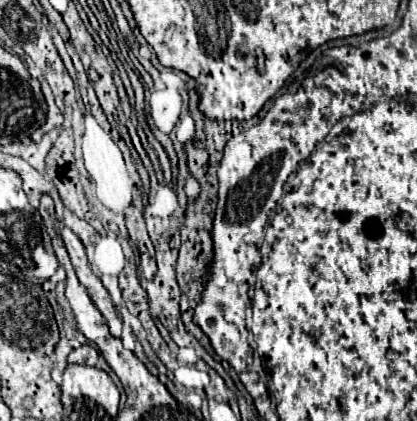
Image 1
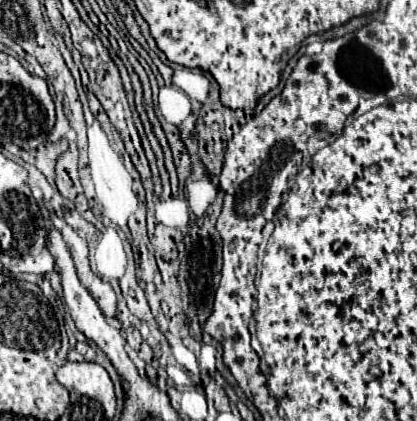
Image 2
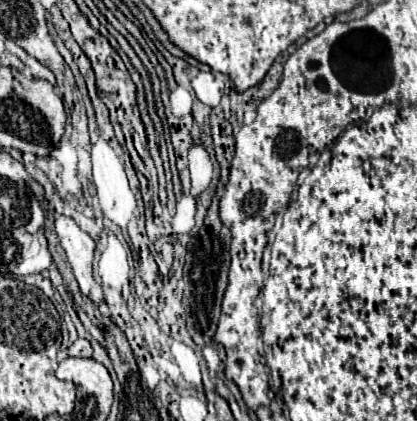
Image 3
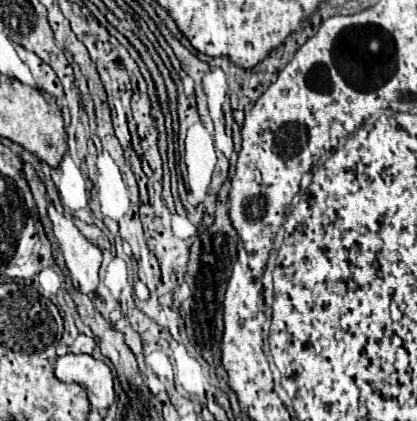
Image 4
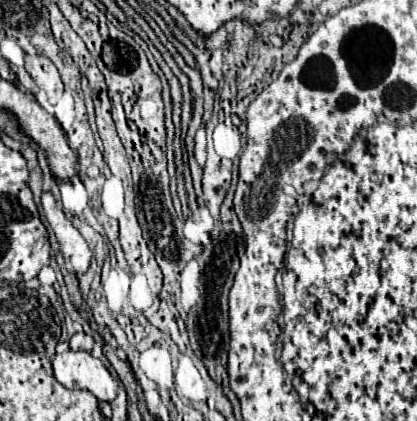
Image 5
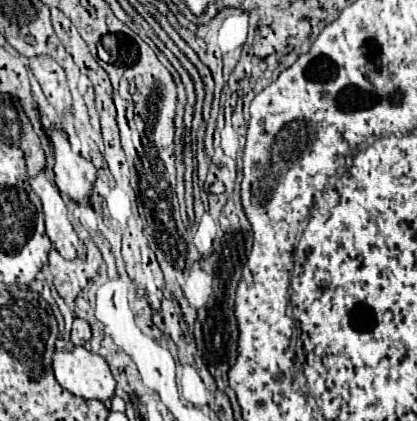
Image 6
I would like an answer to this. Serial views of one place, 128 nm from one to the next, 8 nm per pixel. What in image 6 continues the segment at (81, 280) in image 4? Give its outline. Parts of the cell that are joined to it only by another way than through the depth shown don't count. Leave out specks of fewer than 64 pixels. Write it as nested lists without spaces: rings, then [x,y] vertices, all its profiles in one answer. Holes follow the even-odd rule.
[[[42,170],[38,176],[30,178],[30,186],[32,190],[38,194],[38,198],[42,200],[44,206],[44,216],[46,216],[46,234],[52,240],[52,244],[56,246],[56,250],[72,260],[76,256],[76,246],[78,246],[78,236],[68,220],[68,212],[66,212],[66,204],[56,188],[56,184],[52,182],[52,178]]]

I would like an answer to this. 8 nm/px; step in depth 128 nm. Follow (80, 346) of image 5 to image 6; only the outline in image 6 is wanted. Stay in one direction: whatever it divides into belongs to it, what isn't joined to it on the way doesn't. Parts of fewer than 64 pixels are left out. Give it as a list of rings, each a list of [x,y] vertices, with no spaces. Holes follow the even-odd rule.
[[[74,318],[74,324],[72,324],[72,342],[76,346],[82,346],[86,340],[90,340],[90,324],[82,318]]]

